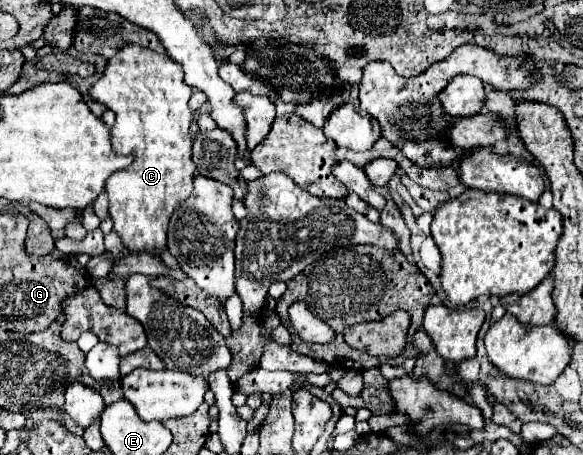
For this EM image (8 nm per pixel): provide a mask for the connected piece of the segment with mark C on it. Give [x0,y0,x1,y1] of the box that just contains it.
[90,46,196,252]

